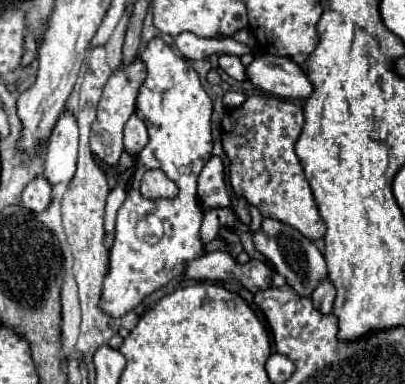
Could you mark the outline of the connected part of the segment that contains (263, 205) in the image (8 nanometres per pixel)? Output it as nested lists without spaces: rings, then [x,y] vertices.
[[[253,95],[249,97],[241,107],[237,109],[225,109],[225,117],[221,121],[221,143],[225,149],[225,155],[229,157],[229,181],[237,197],[245,197],[251,205],[255,205],[263,217],[279,219],[291,227],[295,227],[299,233],[303,233],[307,239],[315,241],[325,235],[325,221],[321,219],[309,181],[305,179],[303,167],[299,157],[295,155],[295,143],[303,129],[303,109],[293,105],[287,99],[279,97],[267,97],[267,95]]]

